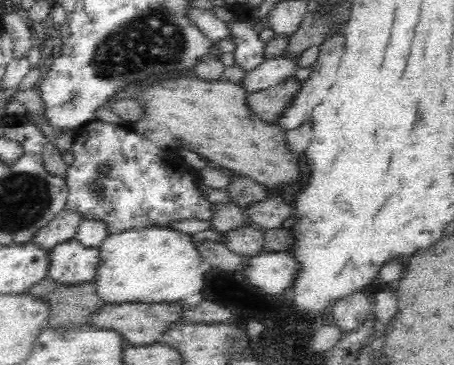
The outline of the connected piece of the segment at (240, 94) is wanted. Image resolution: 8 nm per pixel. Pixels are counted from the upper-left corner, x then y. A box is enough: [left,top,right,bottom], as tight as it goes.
[133,75,305,189]

